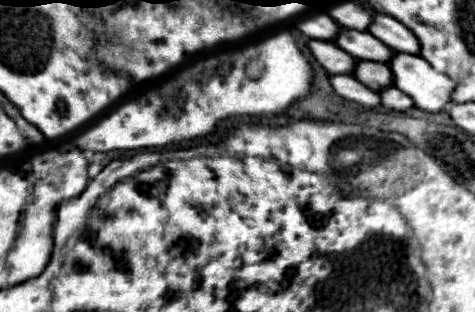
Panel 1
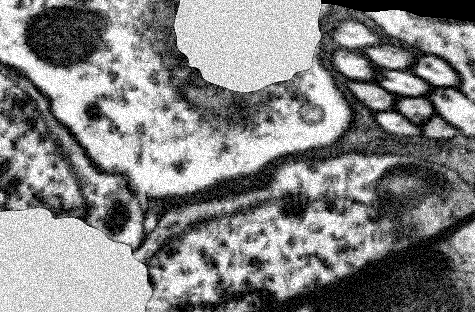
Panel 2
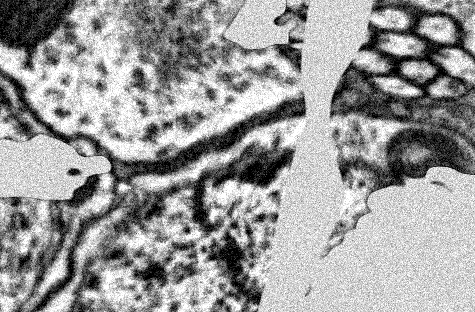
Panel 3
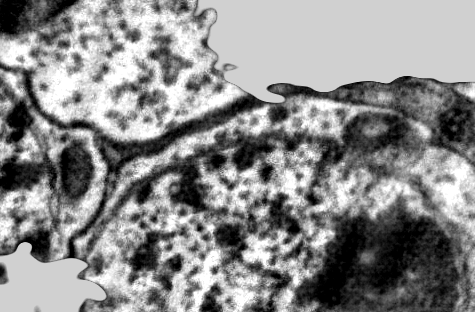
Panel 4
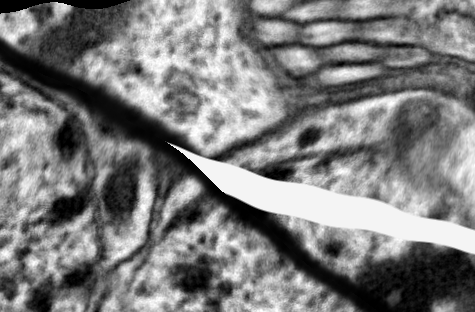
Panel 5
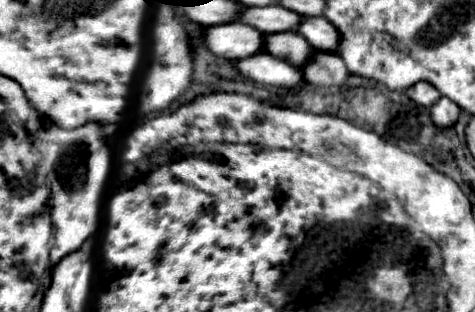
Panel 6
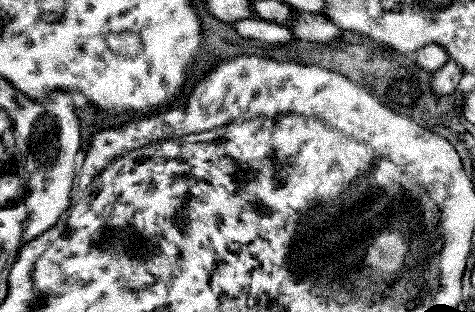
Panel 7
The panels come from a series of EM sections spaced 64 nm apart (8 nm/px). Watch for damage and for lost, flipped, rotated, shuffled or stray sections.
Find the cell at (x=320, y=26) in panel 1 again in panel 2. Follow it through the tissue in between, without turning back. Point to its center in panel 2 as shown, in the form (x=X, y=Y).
(x=353, y=66)

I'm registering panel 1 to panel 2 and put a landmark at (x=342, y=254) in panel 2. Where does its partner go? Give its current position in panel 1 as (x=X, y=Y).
(x=295, y=211)

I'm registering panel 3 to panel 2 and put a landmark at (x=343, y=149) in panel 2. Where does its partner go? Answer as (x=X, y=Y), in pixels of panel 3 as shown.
(x=343, y=112)

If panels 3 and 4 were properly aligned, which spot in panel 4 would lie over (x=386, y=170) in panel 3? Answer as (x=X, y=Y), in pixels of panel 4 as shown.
(x=336, y=144)

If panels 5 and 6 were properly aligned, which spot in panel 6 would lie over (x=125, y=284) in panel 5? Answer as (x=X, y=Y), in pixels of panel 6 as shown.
(x=72, y=277)

